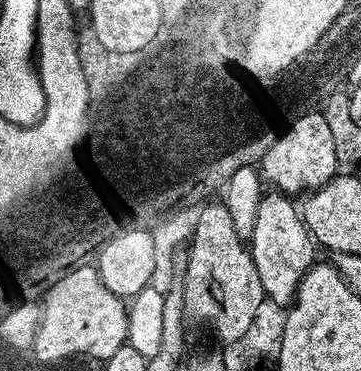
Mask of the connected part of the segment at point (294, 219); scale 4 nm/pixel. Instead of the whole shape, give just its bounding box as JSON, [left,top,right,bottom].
[250,192,317,308]

